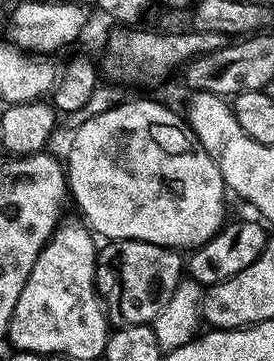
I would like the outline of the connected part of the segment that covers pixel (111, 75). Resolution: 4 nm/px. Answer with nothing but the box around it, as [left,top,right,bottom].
[100,25,232,87]

